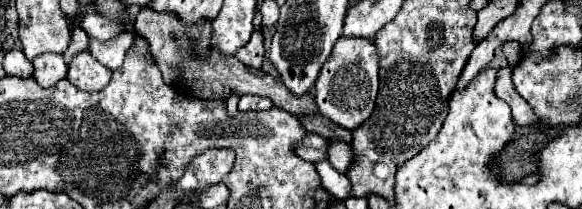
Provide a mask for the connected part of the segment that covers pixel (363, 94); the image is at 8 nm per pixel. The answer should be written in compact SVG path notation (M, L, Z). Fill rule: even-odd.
M340 37L314 85L314 97L320 113L324 117L330 117L340 127L354 131L372 115L376 93L378 93L378 55L374 43L368 39Z

